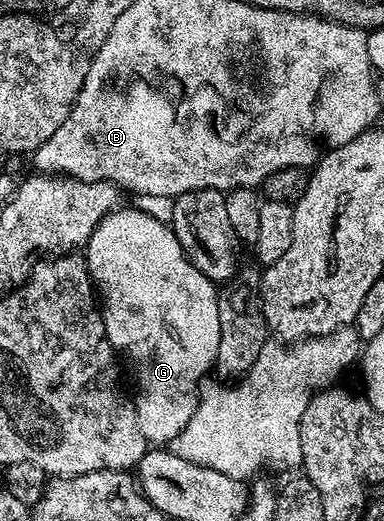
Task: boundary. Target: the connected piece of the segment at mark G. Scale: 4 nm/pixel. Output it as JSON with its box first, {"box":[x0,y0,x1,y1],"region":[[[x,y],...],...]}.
{"box":[85,207,221,445],"region":[[[125,207],[122,209],[113,209],[99,222],[97,229],[93,229],[93,233],[89,237],[85,248],[85,258],[87,268],[91,274],[91,281],[95,284],[98,298],[101,300],[101,314],[103,316],[107,339],[116,352],[124,351],[135,362],[135,375],[139,378],[139,392],[133,395],[135,412],[137,413],[137,425],[147,439],[148,444],[167,445],[170,444],[171,439],[177,433],[181,433],[185,429],[185,425],[189,425],[189,417],[193,417],[193,413],[199,404],[199,396],[201,394],[199,382],[207,374],[212,374],[215,360],[217,359],[217,341],[221,341],[219,293],[216,284],[211,282],[210,277],[196,263],[188,259],[187,252],[184,251],[181,241],[175,236],[175,232],[171,230],[170,226],[164,220],[162,223],[157,216],[150,215],[147,211],[134,211],[131,207]]]}

